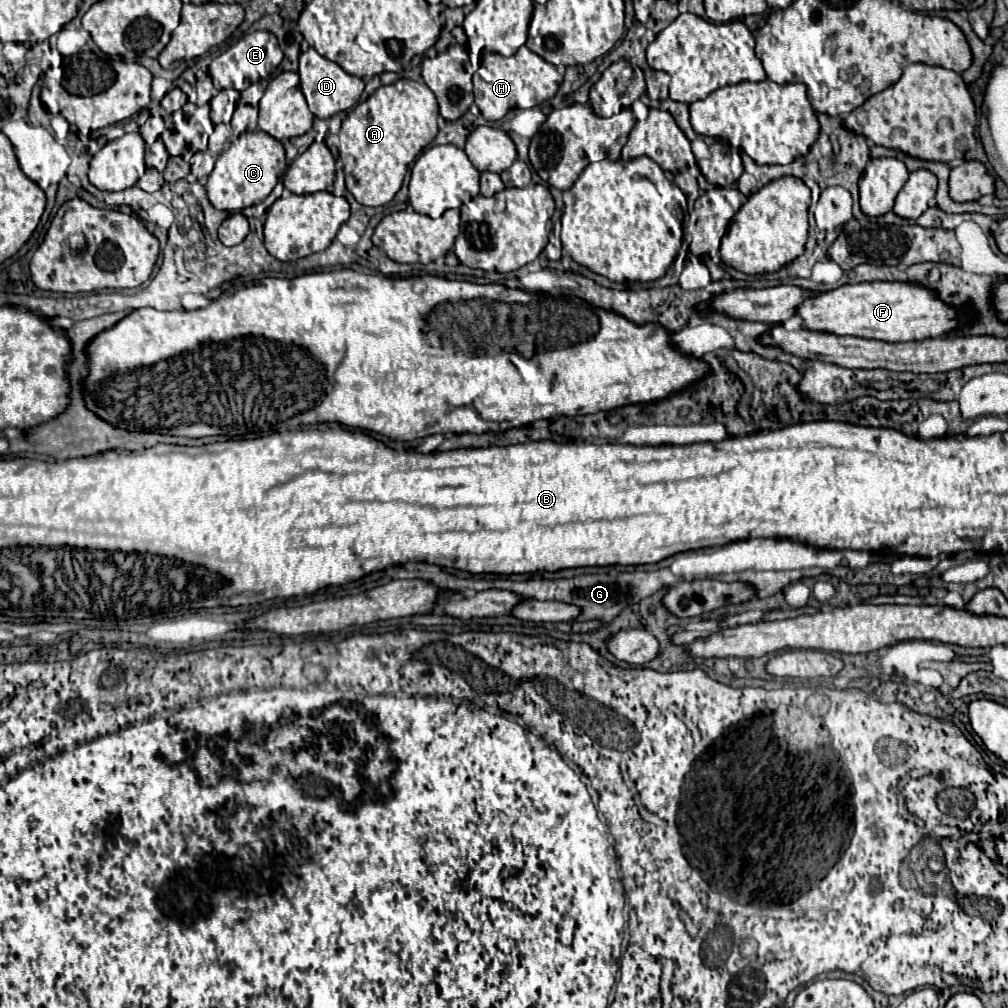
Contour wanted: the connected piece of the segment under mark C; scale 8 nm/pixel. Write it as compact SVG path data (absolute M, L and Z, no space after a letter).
M264 131L242 133L216 159L214 171L208 175L206 181L208 199L216 209L224 209L224 211L246 209L250 205L264 201L270 195L284 169L286 169L286 157L284 157L284 147L278 139L270 137Z

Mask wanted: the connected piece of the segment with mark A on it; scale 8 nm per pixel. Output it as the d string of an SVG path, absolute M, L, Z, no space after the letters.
M398 79L392 85L378 87L366 101L358 103L348 117L342 123L342 129L338 133L340 143L340 159L344 161L344 173L346 173L346 187L354 195L354 199L362 205L384 205L392 201L392 197L398 193L404 175L408 171L408 165L418 157L422 149L426 149L432 139L438 133L438 103L434 93L426 83L410 81L410 79Z

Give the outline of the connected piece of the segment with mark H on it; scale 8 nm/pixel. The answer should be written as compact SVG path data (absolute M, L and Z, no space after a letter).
M520 47L512 57L502 57L498 53L482 53L480 69L474 73L474 101L486 121L500 121L510 109L530 109L546 99L554 97L562 75L554 65L544 61L540 55L532 53L528 47Z

